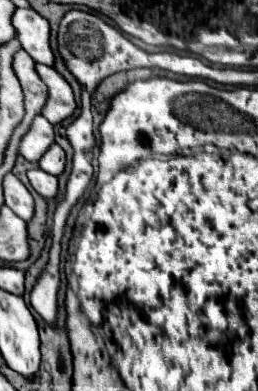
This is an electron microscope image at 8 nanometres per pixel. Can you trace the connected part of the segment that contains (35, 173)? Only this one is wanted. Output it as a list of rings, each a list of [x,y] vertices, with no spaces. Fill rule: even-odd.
[[[30,169],[28,171],[28,181],[34,187],[36,193],[40,193],[44,199],[52,199],[58,189],[58,181],[54,175],[42,171],[42,169]]]

